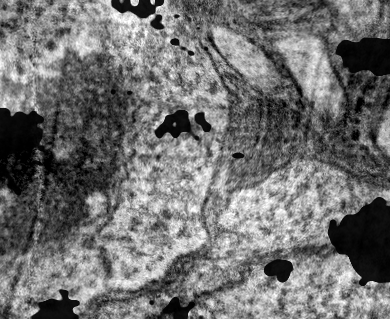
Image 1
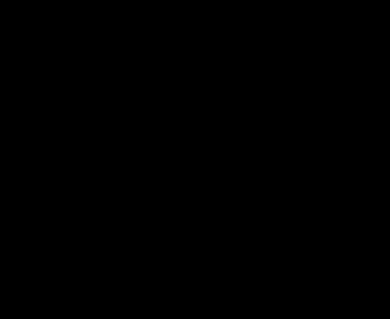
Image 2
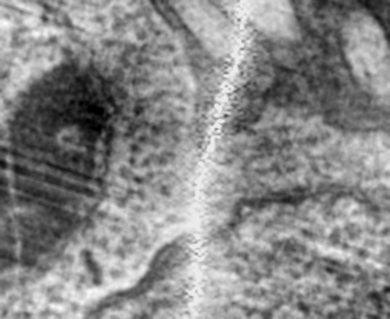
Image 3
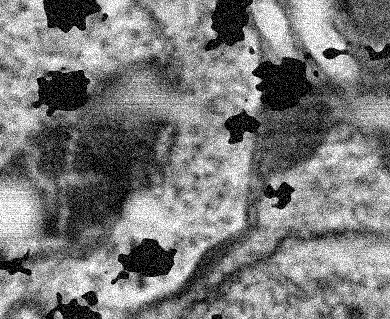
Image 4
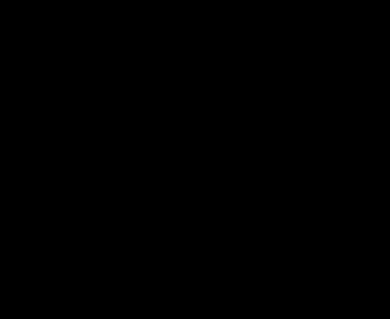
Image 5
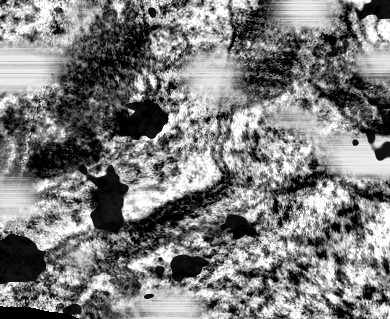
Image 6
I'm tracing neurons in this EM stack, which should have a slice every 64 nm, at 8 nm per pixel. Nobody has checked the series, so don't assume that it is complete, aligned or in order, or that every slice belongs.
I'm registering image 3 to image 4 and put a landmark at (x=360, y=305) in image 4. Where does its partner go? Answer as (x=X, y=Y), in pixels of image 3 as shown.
(x=336, y=258)

